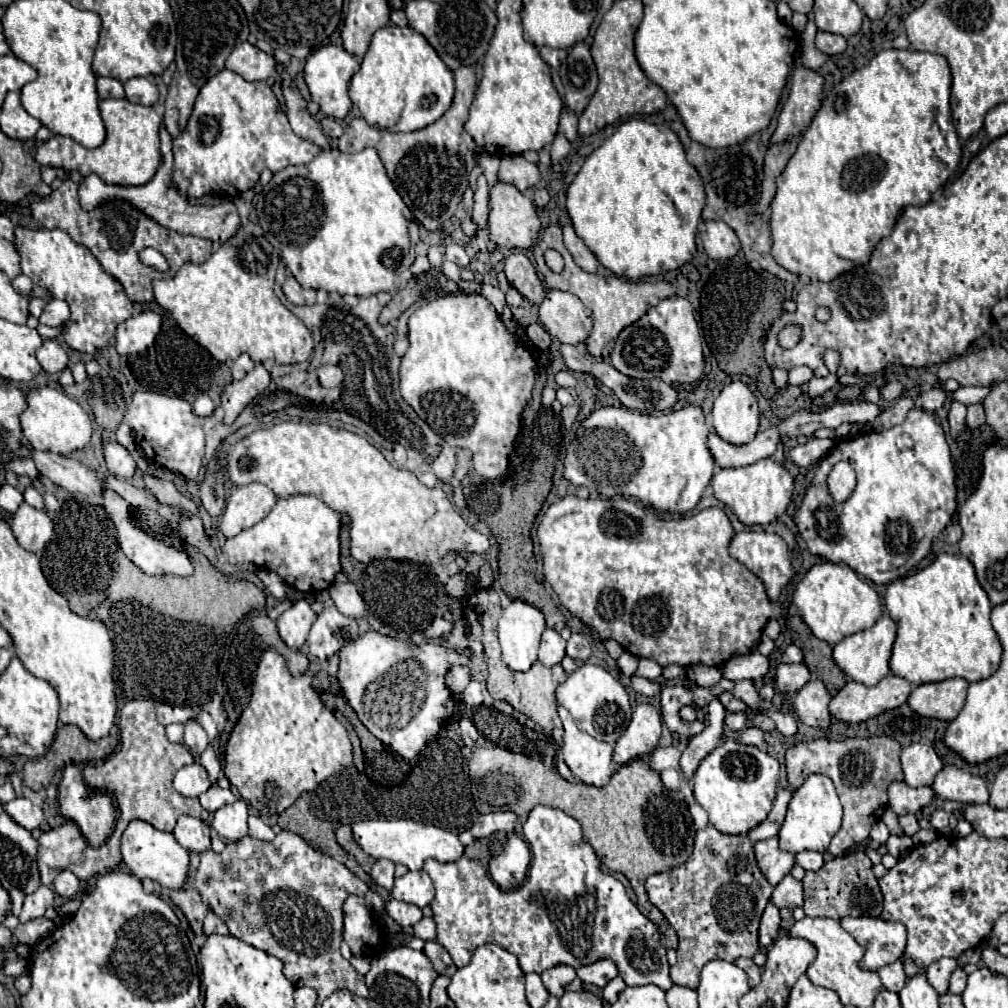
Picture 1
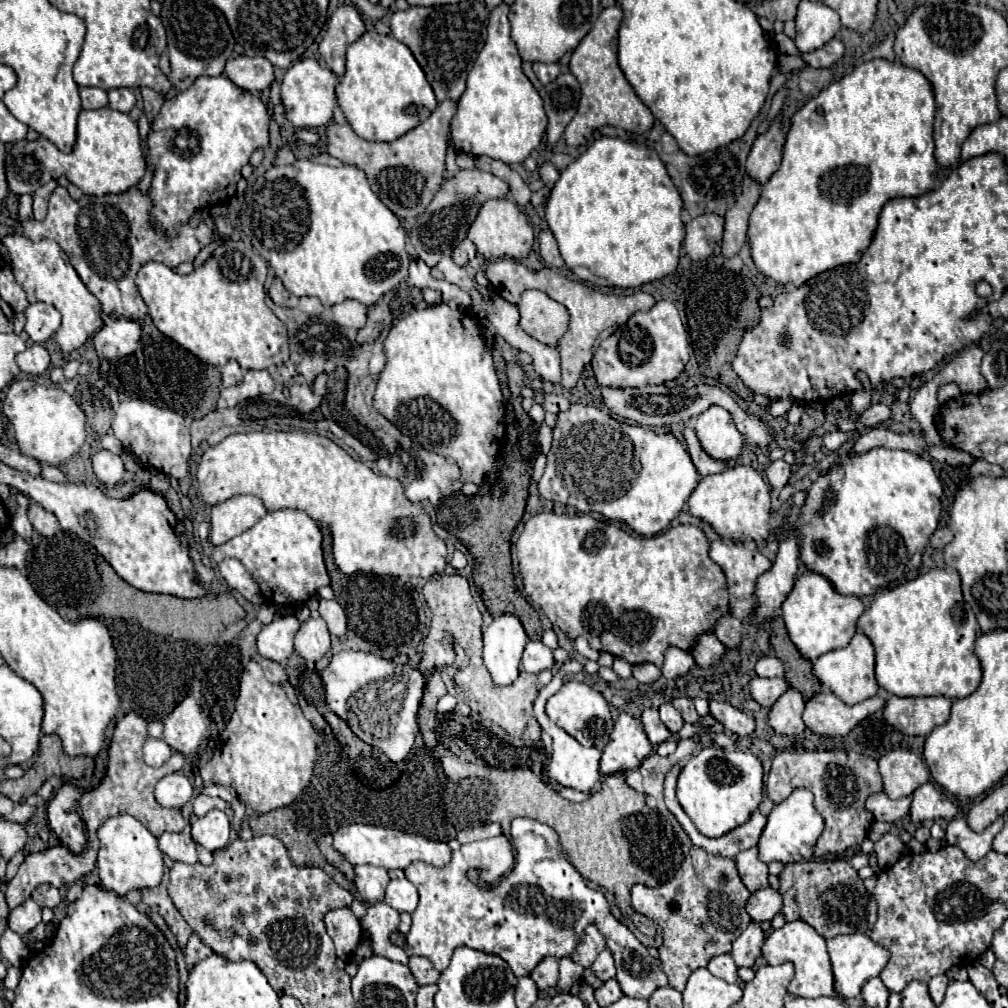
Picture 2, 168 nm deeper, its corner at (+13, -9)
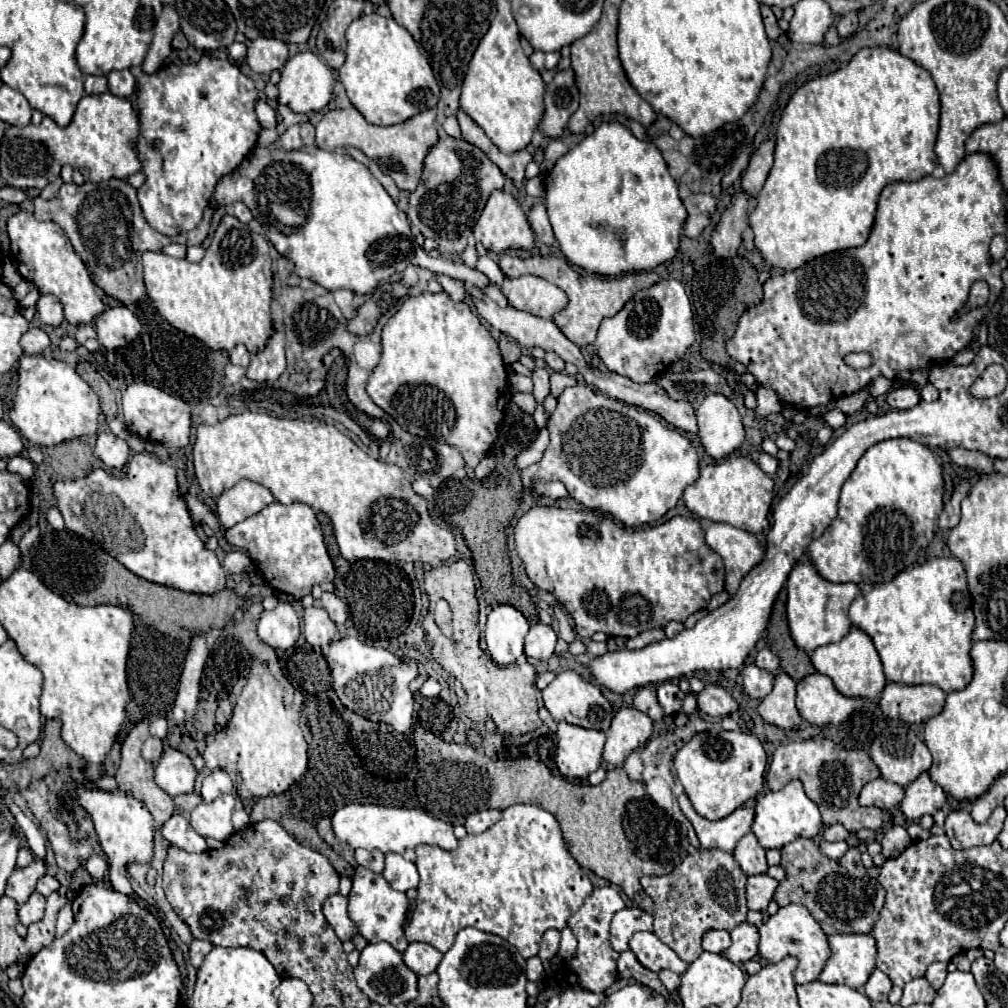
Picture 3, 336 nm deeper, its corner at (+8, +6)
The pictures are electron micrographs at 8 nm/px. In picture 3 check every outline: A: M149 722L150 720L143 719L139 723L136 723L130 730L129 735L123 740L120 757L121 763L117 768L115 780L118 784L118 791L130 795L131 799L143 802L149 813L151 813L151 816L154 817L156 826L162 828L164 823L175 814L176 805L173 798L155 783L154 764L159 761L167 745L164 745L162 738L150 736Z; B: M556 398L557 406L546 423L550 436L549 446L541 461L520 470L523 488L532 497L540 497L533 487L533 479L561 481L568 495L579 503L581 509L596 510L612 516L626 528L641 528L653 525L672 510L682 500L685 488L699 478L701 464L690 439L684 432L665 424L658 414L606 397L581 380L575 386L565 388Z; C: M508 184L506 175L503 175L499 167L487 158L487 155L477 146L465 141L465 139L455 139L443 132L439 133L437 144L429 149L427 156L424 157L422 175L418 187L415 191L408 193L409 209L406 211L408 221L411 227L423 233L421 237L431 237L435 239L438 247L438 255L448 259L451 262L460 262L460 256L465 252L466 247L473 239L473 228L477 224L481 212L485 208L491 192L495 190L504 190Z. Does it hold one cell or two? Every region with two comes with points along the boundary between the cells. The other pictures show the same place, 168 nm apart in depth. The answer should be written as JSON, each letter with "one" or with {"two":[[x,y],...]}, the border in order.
{"A":{"two":[[150,736],[142,743],[140,754],[153,764]]},"B":"one","C":"one"}

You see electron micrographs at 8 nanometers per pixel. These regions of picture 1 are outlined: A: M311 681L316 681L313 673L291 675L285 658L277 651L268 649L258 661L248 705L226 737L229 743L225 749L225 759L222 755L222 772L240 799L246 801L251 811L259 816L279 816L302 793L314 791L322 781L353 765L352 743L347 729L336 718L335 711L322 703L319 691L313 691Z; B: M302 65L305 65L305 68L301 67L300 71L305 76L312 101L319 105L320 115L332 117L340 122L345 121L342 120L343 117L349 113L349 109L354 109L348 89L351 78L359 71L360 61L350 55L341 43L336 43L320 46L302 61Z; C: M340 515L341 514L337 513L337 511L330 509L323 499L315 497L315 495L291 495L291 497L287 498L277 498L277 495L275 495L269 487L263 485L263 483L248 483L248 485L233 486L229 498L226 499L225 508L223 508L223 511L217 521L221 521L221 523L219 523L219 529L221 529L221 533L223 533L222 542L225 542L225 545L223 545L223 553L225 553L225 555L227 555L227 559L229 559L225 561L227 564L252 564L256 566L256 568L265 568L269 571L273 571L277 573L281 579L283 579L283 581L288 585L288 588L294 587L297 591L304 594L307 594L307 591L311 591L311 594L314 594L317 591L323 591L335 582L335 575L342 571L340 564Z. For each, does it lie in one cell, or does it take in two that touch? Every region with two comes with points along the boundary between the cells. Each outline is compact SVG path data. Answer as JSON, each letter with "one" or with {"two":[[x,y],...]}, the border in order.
{"A":"one","B":"one","C":{"two":[[278,498],[261,520],[233,536],[223,539]]}}

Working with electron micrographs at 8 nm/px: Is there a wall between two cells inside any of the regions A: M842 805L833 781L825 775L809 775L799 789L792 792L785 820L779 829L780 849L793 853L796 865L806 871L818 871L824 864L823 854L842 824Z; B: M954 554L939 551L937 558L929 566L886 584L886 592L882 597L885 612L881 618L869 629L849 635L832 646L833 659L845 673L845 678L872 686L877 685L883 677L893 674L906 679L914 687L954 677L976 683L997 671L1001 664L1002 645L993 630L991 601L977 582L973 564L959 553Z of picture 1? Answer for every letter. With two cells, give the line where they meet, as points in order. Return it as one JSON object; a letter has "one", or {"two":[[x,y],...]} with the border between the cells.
{"A":{"two":[[821,853],[815,850],[800,850],[794,854]]},"B":{"two":[[884,612],[896,625],[895,637],[888,660],[890,673]]}}

